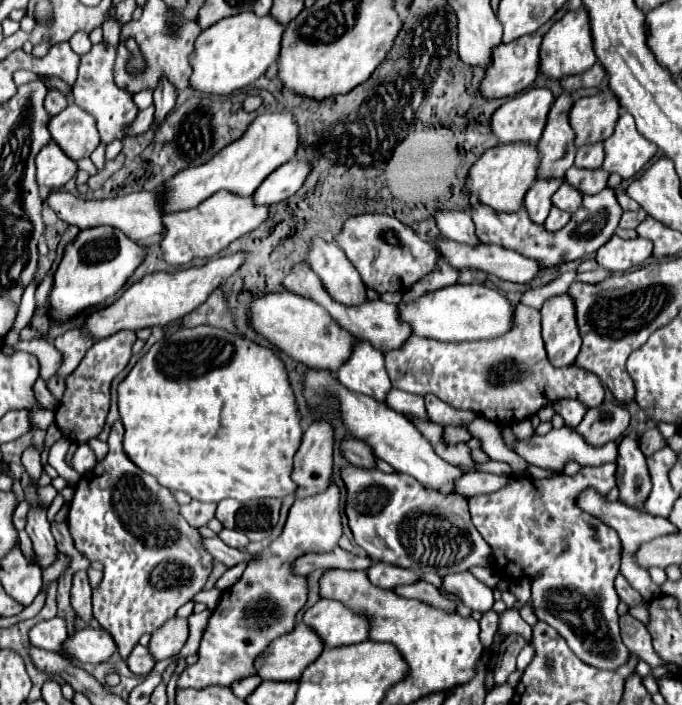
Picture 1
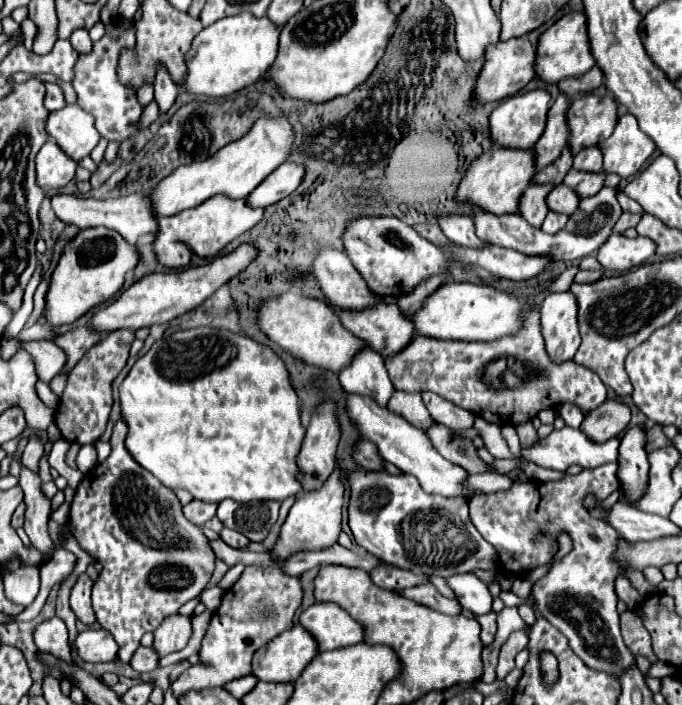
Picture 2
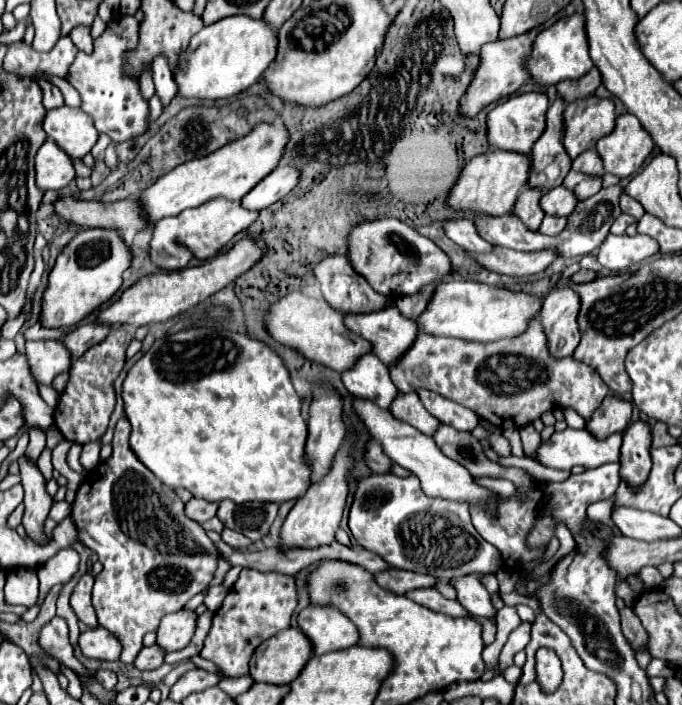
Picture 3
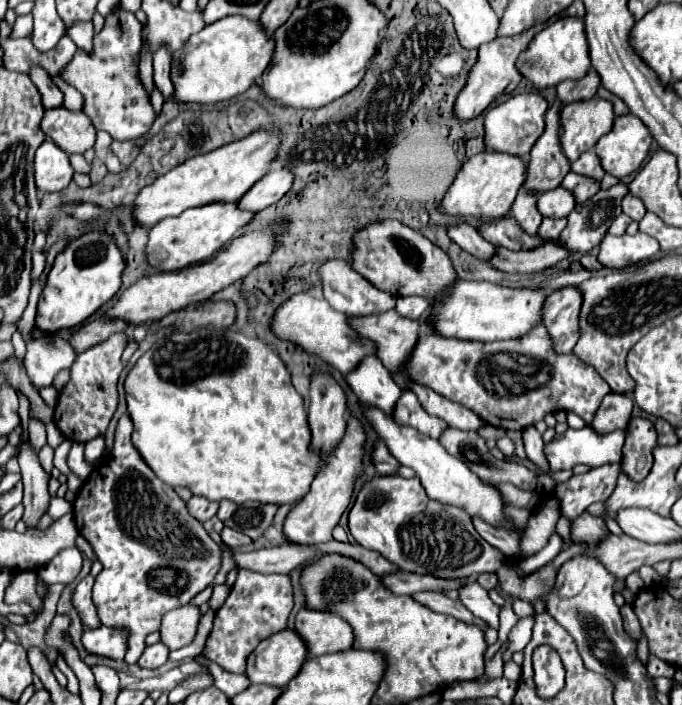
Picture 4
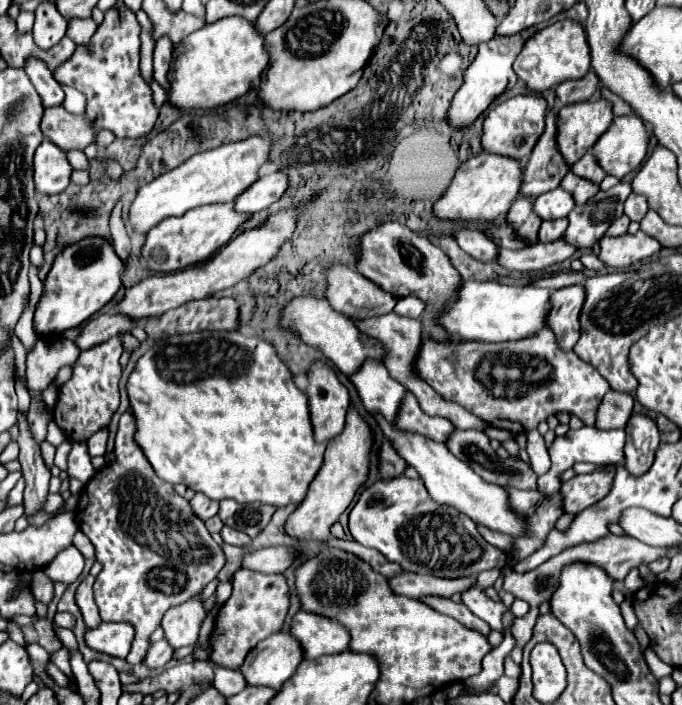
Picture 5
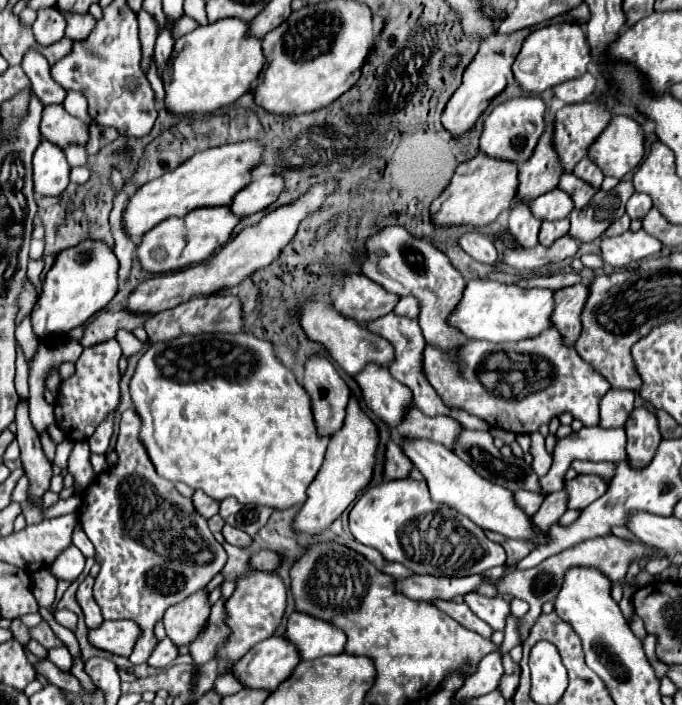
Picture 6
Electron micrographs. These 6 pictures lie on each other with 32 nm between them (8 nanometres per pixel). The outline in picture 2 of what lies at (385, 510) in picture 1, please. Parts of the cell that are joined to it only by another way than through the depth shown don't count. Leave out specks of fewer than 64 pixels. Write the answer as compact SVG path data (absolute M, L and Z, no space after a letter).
M358 472L358 474L350 474L350 486L352 486L352 494L350 494L348 516L350 516L350 530L354 534L354 540L374 556L384 560L386 564L412 570L412 572L422 572L426 576L442 576L442 578L466 574L474 570L498 568L496 548L492 548L492 544L488 544L470 522L468 502L464 498L460 500L460 498L426 494L420 488L418 480L408 474L392 476L386 472L380 472L380 474Z

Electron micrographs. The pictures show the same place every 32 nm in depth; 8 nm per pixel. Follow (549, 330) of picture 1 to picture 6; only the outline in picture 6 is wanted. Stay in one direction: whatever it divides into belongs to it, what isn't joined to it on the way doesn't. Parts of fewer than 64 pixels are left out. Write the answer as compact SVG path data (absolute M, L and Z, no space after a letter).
M578 282L574 286L562 288L554 292L554 312L552 312L552 324L556 330L562 332L562 336L574 344L582 330L582 310L588 300L588 284Z

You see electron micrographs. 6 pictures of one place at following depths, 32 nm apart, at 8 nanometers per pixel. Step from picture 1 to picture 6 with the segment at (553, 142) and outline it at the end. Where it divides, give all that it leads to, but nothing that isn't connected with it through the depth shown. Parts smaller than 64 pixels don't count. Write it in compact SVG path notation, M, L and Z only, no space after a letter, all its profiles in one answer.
M548 126L544 136L540 138L532 158L518 172L516 200L530 202L530 200L546 194L548 190L556 188L562 172L564 170L552 148L552 126Z

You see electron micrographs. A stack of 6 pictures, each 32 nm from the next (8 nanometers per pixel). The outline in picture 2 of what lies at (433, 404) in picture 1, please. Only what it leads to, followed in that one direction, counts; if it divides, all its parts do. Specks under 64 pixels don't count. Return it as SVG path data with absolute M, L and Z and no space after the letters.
M422 392L422 402L426 404L430 416L444 426L450 426L454 430L468 430L474 426L476 414L468 412L440 396L436 396L434 392Z

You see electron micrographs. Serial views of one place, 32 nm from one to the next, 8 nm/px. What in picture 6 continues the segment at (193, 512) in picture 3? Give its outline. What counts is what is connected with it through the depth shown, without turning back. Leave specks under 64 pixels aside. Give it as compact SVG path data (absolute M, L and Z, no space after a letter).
M196 490L194 492L194 496L192 496L192 500L194 500L194 506L196 506L196 510L202 514L202 516L206 516L206 518L212 518L214 514L218 514L218 500L212 500L206 492L200 492L200 490Z

